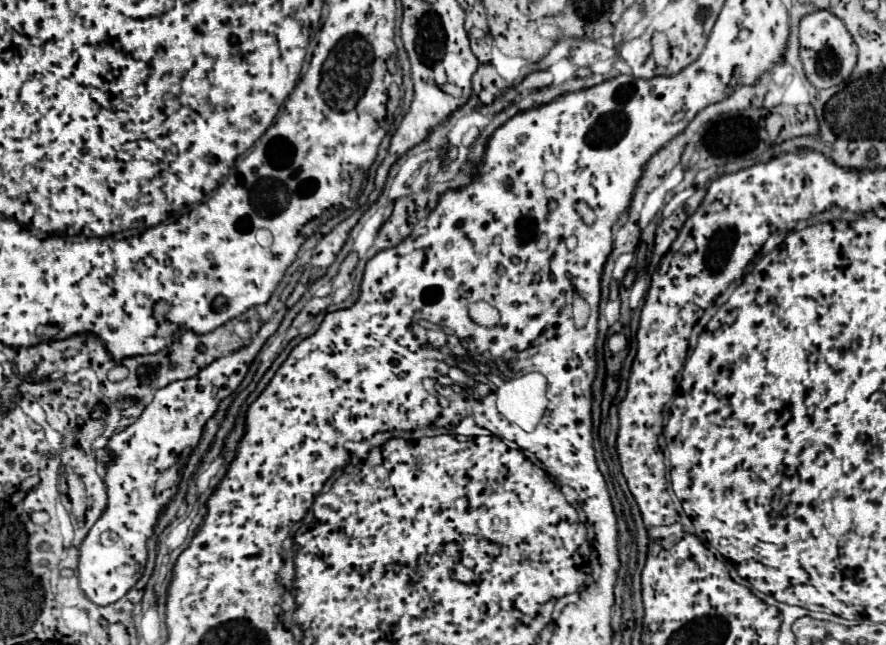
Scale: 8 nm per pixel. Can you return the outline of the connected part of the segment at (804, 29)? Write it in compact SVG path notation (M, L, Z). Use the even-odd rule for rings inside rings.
M816 10L800 20L800 58L808 80L816 88L830 88L844 82L856 64L856 44L844 22L830 10Z

